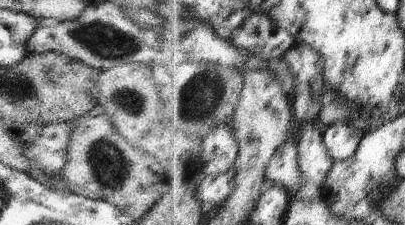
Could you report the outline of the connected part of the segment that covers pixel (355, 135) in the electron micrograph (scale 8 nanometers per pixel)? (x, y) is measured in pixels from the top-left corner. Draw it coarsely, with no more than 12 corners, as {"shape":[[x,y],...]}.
{"shape":[[339,123],[324,140],[335,161],[354,156],[365,132]]}

